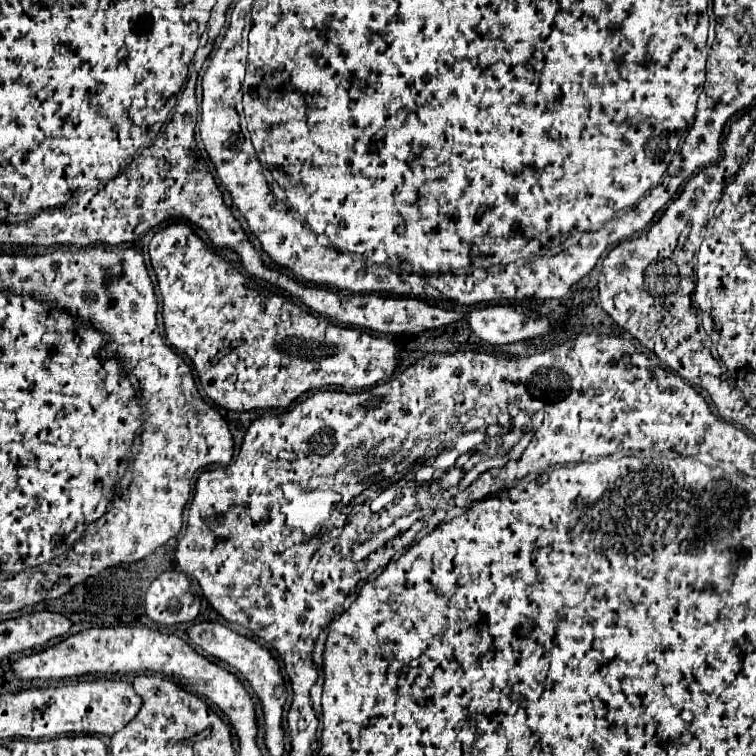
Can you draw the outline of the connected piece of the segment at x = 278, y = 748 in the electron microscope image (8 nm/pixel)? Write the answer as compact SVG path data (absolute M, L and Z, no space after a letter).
M203 621L203 623L193 623L187 629L189 639L201 647L205 653L213 655L219 661L225 661L227 665L231 665L237 673L241 673L249 685L253 687L253 691L259 695L261 705L263 705L263 715L265 715L265 743L267 743L267 751L269 755L283 755L285 751L285 733L283 733L283 707L287 701L287 685L283 681L281 675L281 667L277 663L277 659L257 641L247 639L235 631L231 631L229 627L221 625L221 623L211 623L211 621Z

